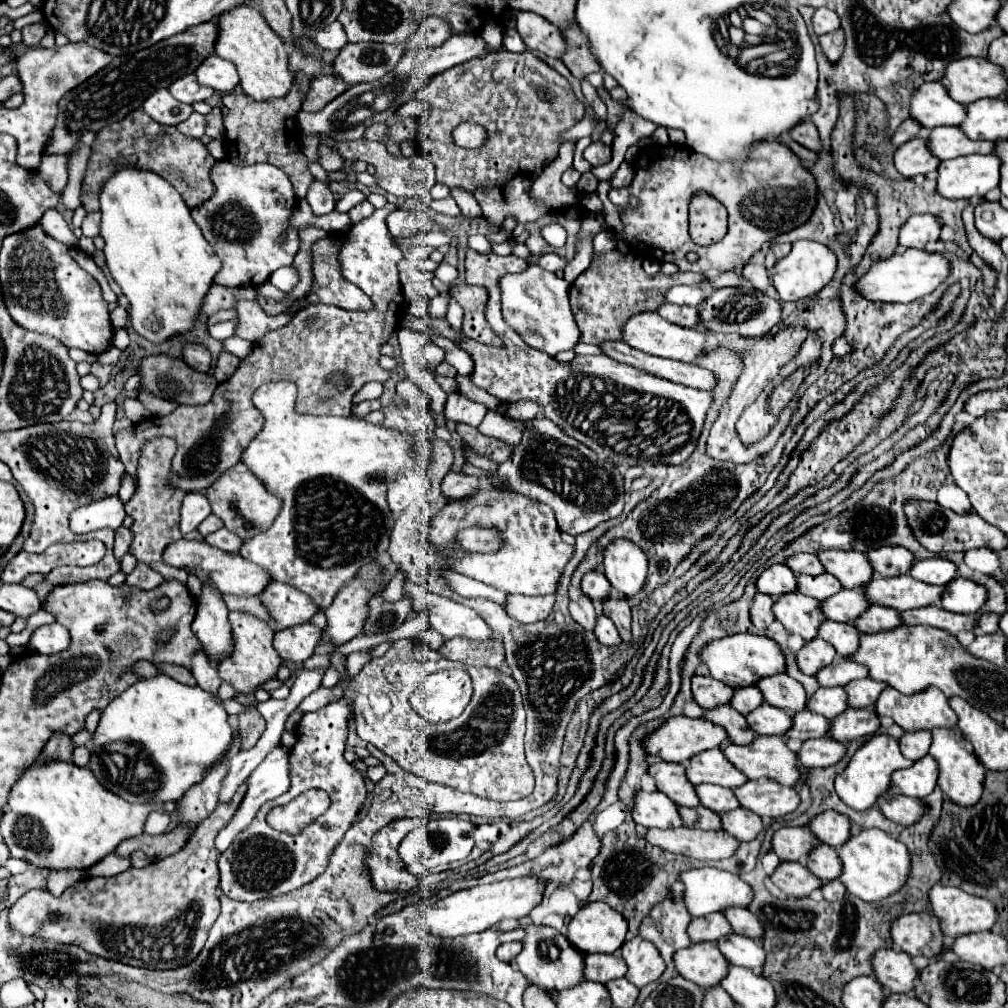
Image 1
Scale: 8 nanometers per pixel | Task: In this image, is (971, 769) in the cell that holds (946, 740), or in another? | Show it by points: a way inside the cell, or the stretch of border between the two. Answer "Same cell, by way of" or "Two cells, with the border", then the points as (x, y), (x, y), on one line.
Same cell, by way of (963, 759)

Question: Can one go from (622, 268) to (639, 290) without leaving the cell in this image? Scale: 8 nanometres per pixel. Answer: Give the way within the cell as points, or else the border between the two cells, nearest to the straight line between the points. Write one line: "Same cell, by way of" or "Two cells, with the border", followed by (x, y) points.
Same cell, by way of (629, 275)

